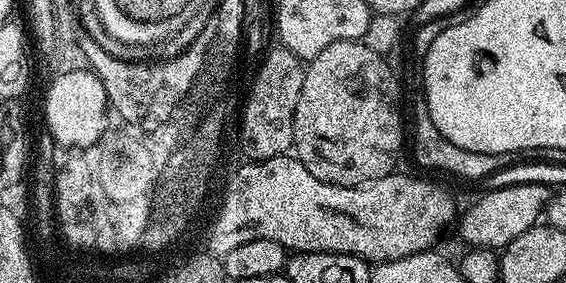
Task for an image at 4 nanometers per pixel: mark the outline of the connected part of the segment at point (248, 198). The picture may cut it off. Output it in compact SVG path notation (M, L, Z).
M287 153L264 161L245 161L228 182L224 203L208 230L207 249L222 256L246 240L278 240L289 252L330 252L363 258L369 264L393 262L433 249L448 225L458 218L456 202L440 186L424 178L393 172L363 186L335 186L318 180L306 164Z

